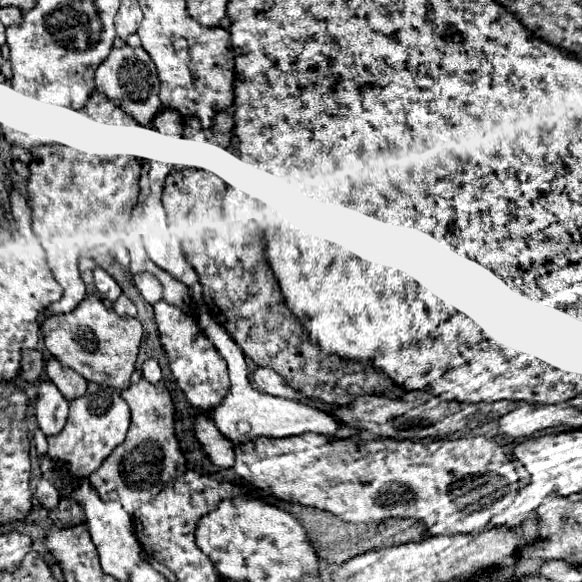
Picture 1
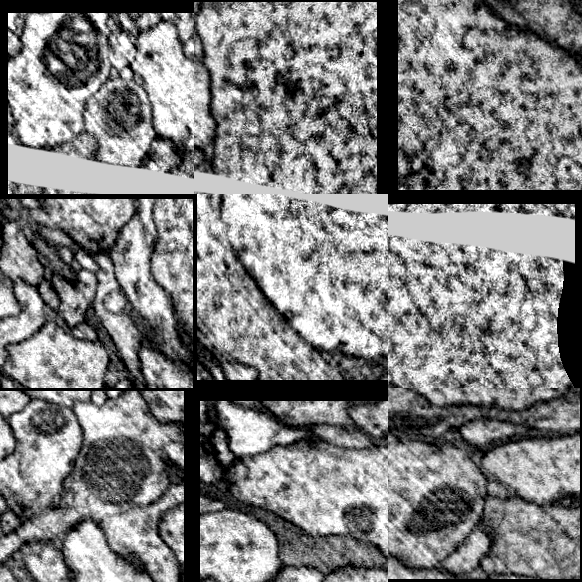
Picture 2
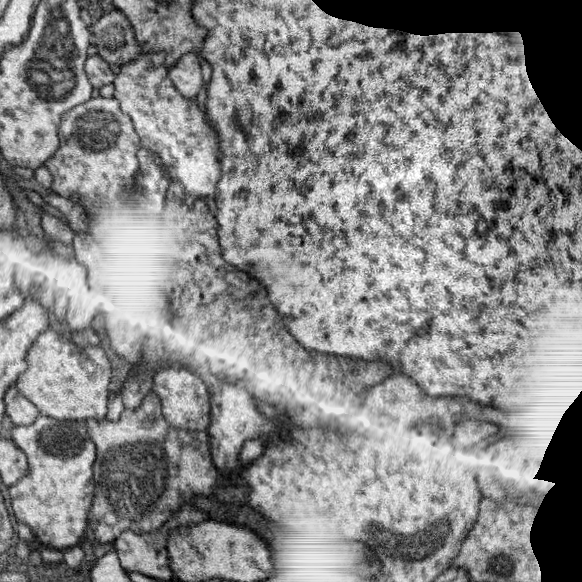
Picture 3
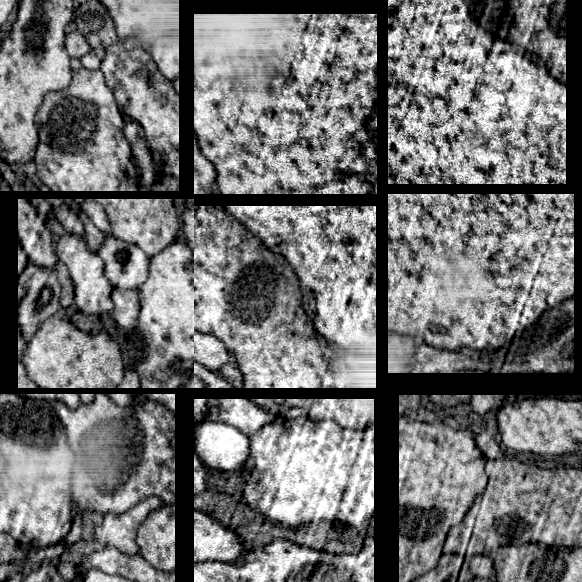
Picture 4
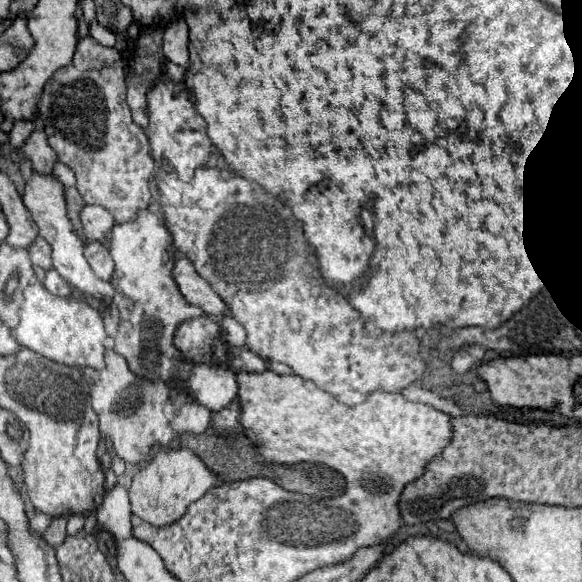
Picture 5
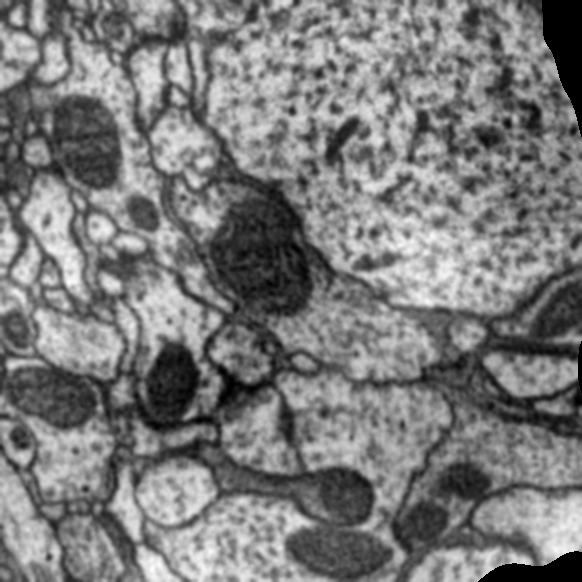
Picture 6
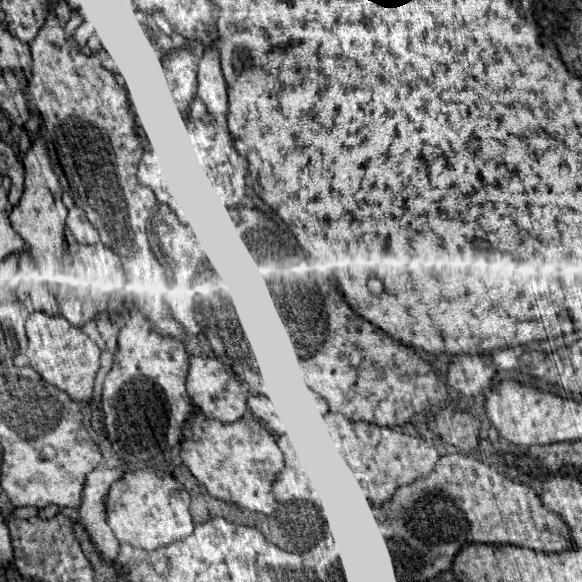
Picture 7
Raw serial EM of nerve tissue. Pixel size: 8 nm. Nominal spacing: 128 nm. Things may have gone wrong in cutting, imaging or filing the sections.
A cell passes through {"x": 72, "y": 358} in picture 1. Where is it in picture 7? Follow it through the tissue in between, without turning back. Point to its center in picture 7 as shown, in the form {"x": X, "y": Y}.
{"x": 63, "y": 355}

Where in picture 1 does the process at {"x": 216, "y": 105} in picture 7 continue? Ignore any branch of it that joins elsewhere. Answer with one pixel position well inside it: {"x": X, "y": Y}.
{"x": 207, "y": 8}

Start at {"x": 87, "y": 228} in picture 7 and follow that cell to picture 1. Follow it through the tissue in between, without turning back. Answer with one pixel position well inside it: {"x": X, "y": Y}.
{"x": 150, "y": 288}

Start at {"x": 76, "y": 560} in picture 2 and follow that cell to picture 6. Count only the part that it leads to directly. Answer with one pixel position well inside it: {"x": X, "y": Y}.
{"x": 155, "y": 569}

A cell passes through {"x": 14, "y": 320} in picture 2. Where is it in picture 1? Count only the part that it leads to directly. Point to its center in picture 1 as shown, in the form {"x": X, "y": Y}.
{"x": 86, "y": 193}

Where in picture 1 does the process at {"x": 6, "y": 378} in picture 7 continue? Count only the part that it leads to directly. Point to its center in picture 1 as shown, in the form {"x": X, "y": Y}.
{"x": 97, "y": 425}

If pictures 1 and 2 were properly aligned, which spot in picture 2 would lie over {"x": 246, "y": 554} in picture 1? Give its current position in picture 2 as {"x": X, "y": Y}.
{"x": 238, "y": 570}

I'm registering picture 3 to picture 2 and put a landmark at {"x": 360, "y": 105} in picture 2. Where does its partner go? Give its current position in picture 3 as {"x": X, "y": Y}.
{"x": 356, "y": 141}

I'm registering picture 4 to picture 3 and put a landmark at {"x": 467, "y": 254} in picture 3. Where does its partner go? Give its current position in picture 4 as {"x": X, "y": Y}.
{"x": 463, "y": 220}

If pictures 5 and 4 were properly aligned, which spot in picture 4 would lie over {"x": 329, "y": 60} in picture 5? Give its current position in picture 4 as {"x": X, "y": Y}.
{"x": 344, "y": 111}

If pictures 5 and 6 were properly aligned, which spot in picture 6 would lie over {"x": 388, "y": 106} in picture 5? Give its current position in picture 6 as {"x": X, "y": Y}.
{"x": 405, "y": 100}

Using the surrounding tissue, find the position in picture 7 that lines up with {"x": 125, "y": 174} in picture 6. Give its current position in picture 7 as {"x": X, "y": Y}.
{"x": 113, "y": 189}

